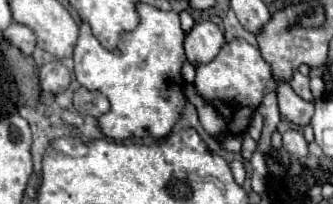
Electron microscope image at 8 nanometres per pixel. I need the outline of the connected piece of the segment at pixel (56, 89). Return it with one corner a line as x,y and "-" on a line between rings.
50,61
40,67
40,87
42,91
52,91
54,95
64,93
70,87
70,73
62,61

